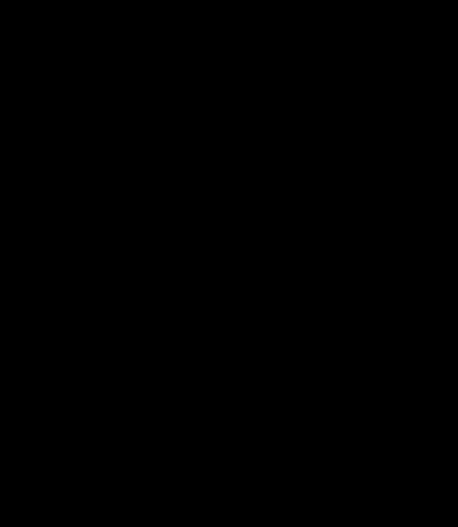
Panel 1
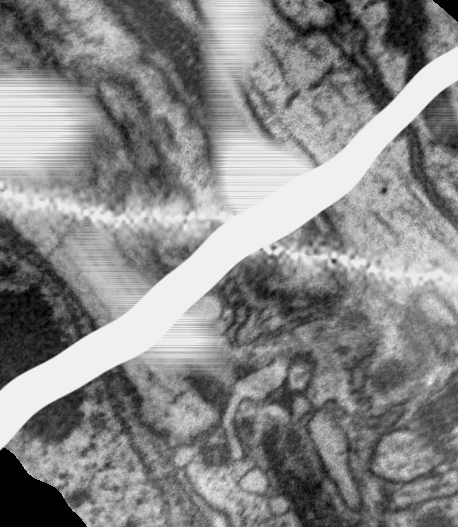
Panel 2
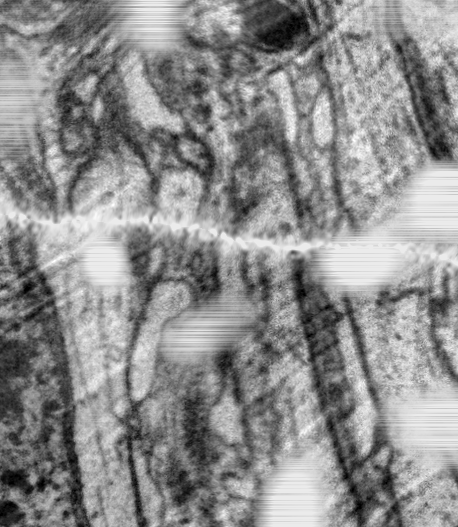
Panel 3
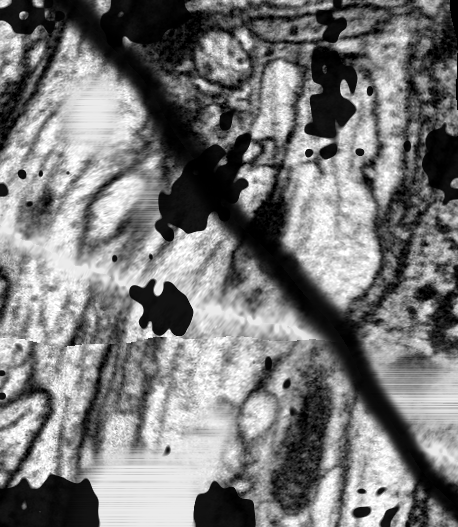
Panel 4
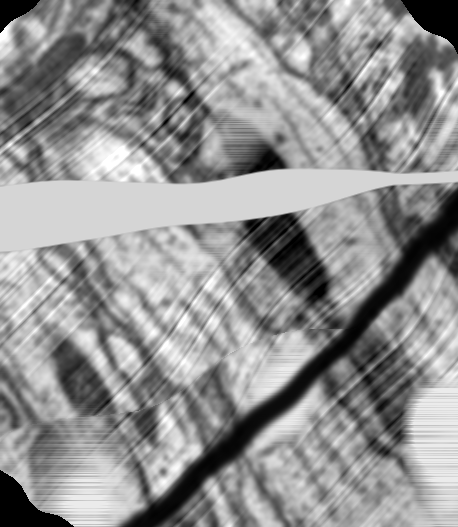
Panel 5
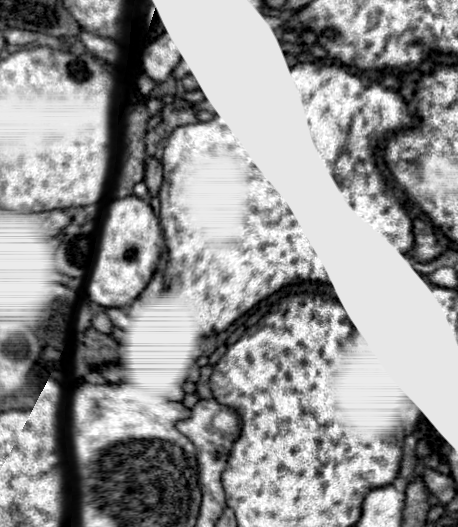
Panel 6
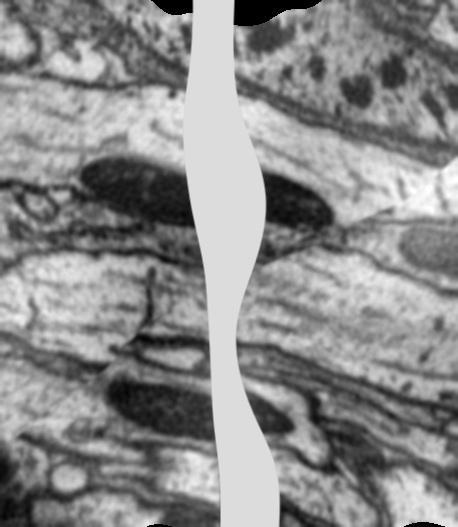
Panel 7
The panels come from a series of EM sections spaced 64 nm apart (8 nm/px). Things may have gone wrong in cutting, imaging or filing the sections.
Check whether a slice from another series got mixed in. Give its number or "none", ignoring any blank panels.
6

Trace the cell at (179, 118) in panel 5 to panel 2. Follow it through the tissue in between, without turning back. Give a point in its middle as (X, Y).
(298, 378)

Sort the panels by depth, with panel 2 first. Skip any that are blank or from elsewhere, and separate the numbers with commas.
2, 3, 4, 5, 7

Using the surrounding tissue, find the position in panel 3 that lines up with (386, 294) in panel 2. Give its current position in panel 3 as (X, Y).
(303, 167)

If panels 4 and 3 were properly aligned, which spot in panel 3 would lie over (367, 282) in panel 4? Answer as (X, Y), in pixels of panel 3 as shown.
(32, 256)

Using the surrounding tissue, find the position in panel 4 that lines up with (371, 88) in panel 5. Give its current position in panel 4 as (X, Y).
(421, 268)

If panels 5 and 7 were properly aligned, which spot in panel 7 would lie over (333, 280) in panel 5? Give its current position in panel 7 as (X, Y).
(320, 194)

